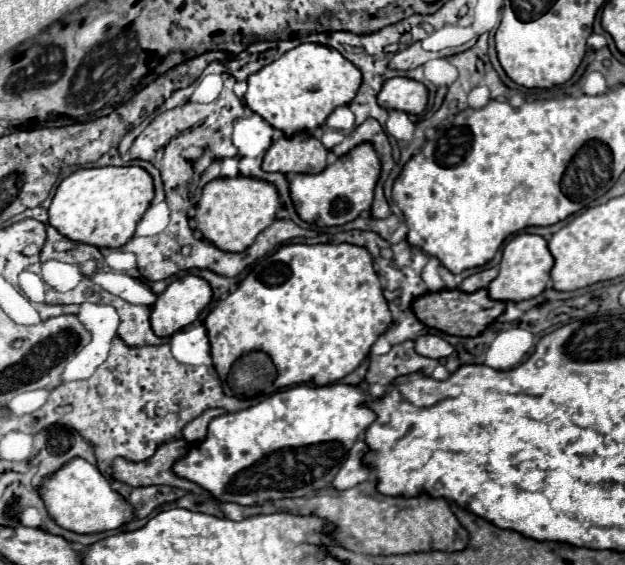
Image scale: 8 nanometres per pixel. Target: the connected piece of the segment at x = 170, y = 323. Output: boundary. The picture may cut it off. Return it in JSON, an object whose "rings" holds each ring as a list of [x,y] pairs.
{"rings":[[[184,275],[172,281],[152,305],[152,331],[158,337],[174,335],[182,327],[194,323],[210,299],[212,287],[198,275]]]}

